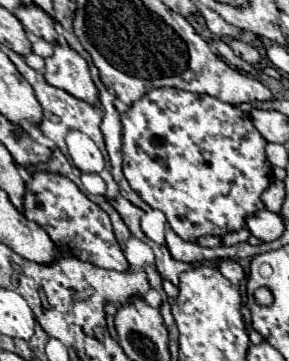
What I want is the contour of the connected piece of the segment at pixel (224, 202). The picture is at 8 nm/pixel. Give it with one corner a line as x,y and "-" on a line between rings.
154,88
148,94
144,94
144,98
140,98
138,102
134,102
124,114
122,114
122,128
124,128
124,146
122,146
122,154
124,154
124,176
130,182
132,190
136,190
136,194
140,194
140,198
150,206
150,208
158,208
164,212
164,216
168,218
168,224
172,226
172,230
188,242
194,242
196,238
204,236
204,234
216,234
216,236
224,236
226,232
232,230
240,230
244,228
244,218
248,218
248,214
254,214
256,210
262,210
264,204
260,200
262,192
268,188
270,180
272,180
272,172
270,172
270,162
264,154
264,146
266,140
260,136
260,132
252,126
250,116
246,112
242,112
238,106
220,102
208,94
192,94
186,90
176,90
176,88

